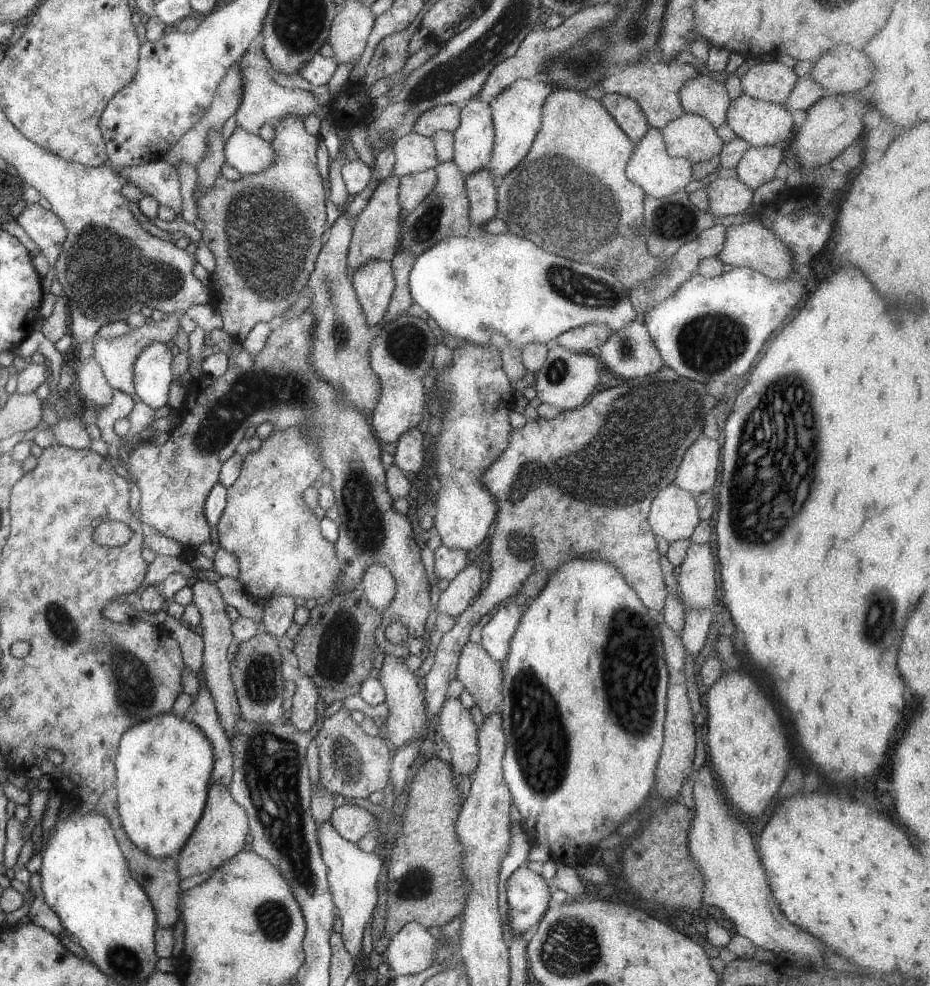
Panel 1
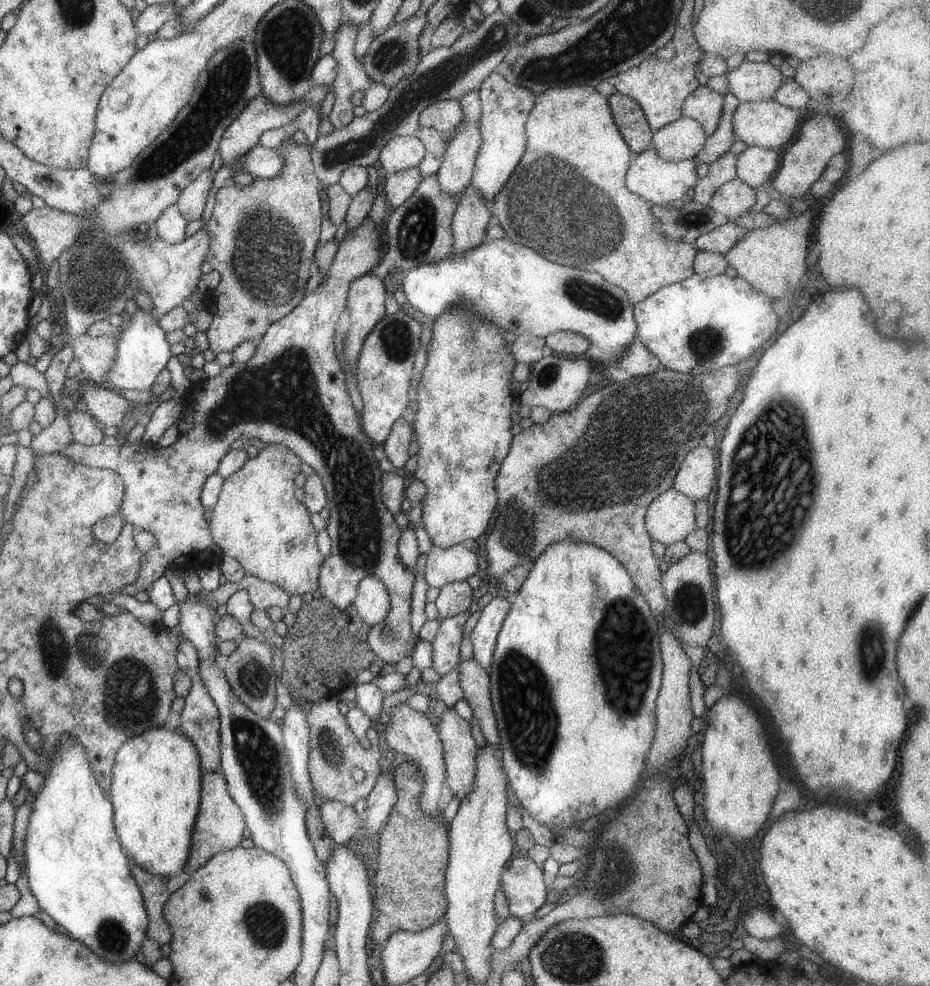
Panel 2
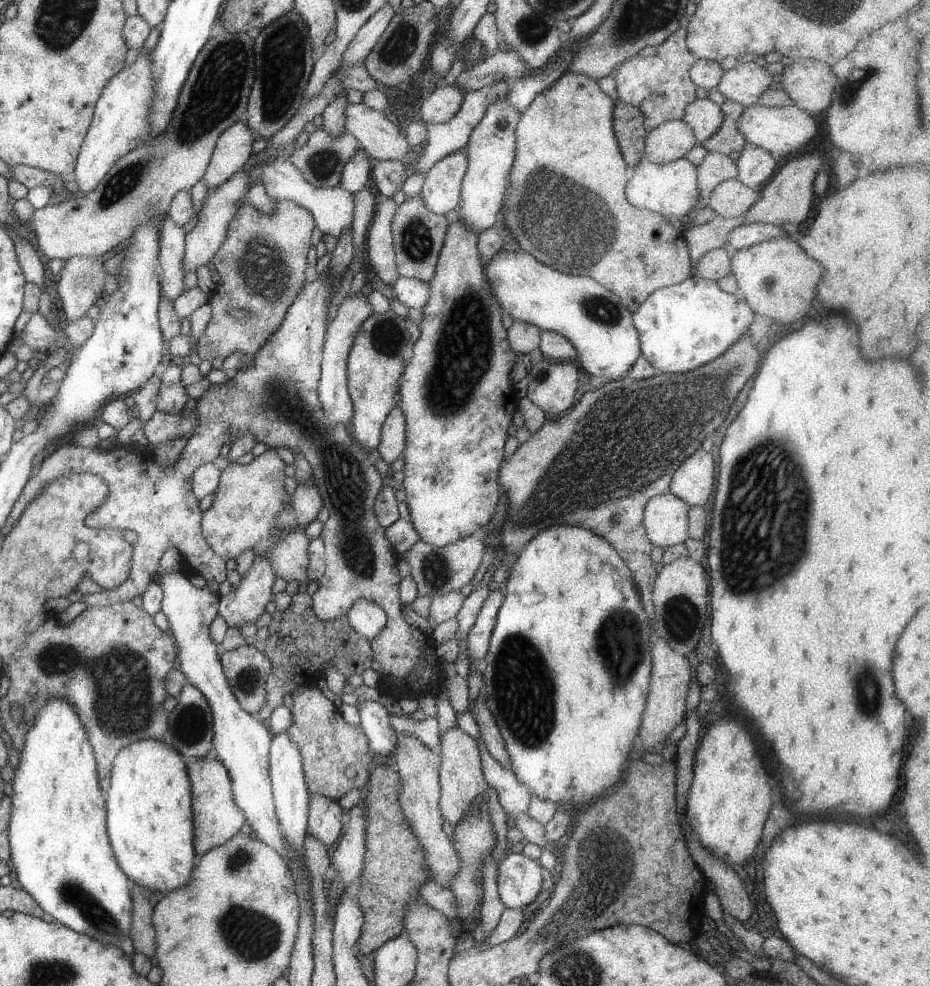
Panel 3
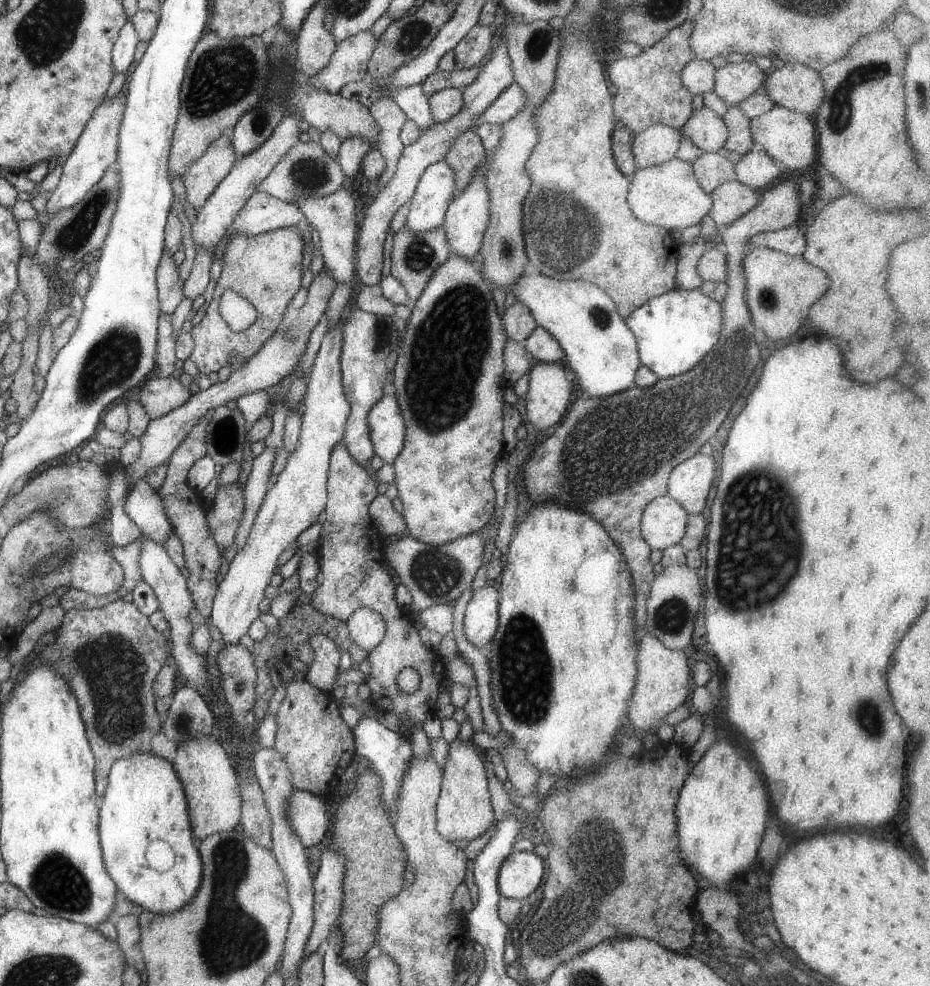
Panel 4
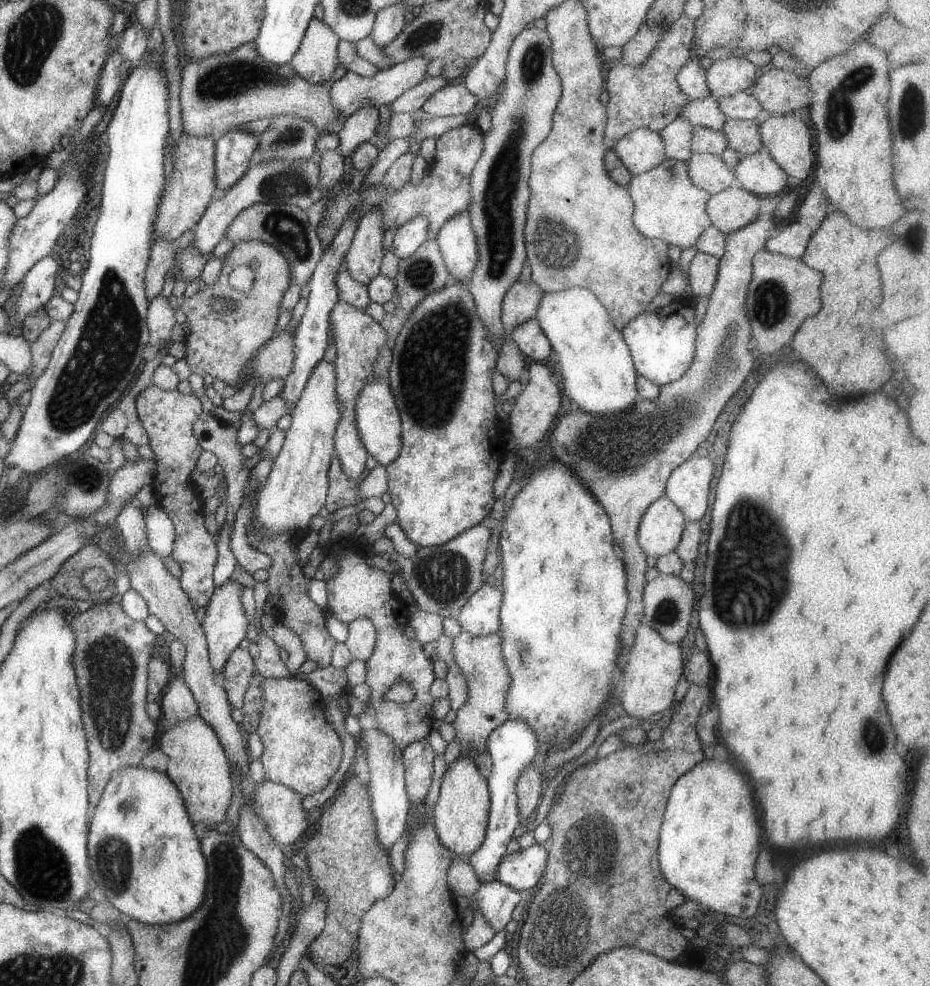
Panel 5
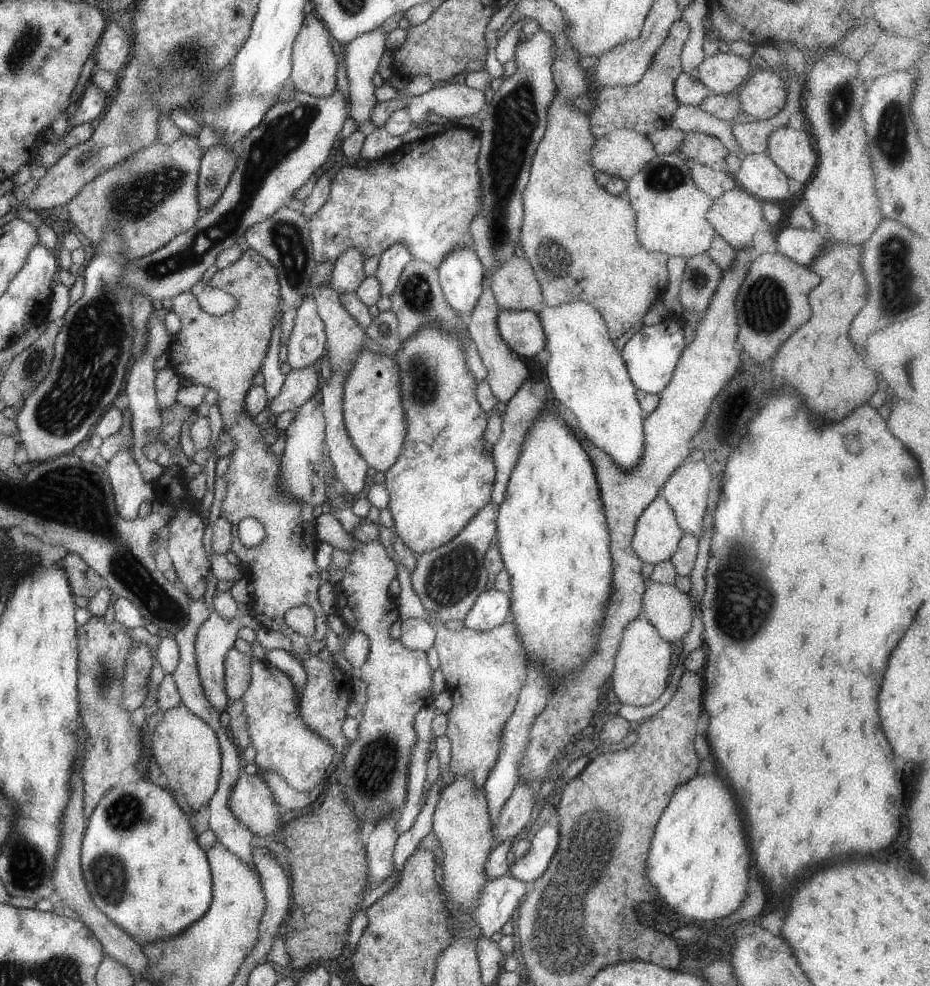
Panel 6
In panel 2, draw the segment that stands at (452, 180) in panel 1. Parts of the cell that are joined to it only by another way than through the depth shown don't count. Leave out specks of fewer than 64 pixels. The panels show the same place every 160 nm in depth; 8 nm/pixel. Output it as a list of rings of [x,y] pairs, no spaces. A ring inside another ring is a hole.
[[[436,173],[423,178],[413,194],[393,209],[382,227],[386,240],[379,264],[367,274],[377,275],[383,280],[387,274],[397,268],[406,272],[421,263],[437,262],[451,253],[454,236],[450,229],[453,213],[457,208],[457,196],[445,192],[440,187]]]

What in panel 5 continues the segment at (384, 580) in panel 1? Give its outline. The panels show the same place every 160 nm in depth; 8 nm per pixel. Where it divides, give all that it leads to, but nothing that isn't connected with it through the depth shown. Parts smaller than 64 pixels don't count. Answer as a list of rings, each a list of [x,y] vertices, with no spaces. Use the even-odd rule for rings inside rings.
[[[357,618],[348,622],[347,631],[344,644],[352,660],[365,662],[374,648],[376,636],[373,624],[367,618]]]

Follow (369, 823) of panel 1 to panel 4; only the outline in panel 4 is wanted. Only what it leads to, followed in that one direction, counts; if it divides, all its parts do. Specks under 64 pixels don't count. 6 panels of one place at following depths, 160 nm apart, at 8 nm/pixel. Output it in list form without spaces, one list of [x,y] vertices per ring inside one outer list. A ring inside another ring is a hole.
[[[295,789],[286,804],[286,817],[304,847],[317,845],[331,826],[328,801],[307,791]]]

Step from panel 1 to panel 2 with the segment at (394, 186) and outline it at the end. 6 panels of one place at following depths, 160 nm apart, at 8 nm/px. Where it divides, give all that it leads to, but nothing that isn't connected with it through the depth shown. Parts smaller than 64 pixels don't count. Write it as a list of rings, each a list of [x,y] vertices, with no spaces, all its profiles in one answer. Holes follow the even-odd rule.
[[[365,217],[355,228],[352,228],[338,242],[338,249],[331,261],[329,272],[323,275],[321,283],[310,294],[305,295],[289,314],[269,325],[269,328],[256,342],[253,356],[247,362],[237,364],[235,361],[219,369],[216,375],[205,378],[192,386],[185,400],[190,404],[192,425],[188,431],[181,433],[175,442],[167,448],[139,448],[138,444],[85,446],[69,443],[61,452],[76,463],[88,467],[111,469],[117,472],[124,484],[122,505],[116,515],[107,515],[97,519],[91,532],[95,539],[110,543],[119,536],[125,523],[132,524],[136,530],[150,532],[155,539],[156,548],[142,554],[140,569],[134,580],[133,590],[145,591],[150,584],[162,576],[167,567],[176,569],[197,570],[203,566],[218,564],[223,557],[222,550],[211,538],[208,523],[203,519],[203,505],[200,503],[200,492],[204,480],[216,472],[218,461],[230,449],[229,444],[237,438],[247,443],[257,438],[265,444],[279,444],[292,450],[301,460],[313,468],[321,479],[326,492],[329,517],[326,531],[330,538],[330,551],[321,563],[318,574],[318,589],[321,597],[326,598],[333,606],[343,610],[348,602],[354,600],[358,582],[366,576],[374,576],[383,583],[390,598],[390,607],[385,618],[369,628],[366,641],[373,652],[373,657],[393,665],[401,658],[411,655],[417,642],[411,635],[410,604],[414,575],[409,567],[403,565],[397,553],[397,539],[402,528],[395,522],[392,514],[385,508],[380,495],[382,473],[378,462],[372,455],[373,442],[364,433],[360,417],[353,409],[341,366],[335,357],[333,347],[333,326],[339,318],[346,302],[349,283],[358,276],[365,275],[374,269],[381,260],[384,241],[380,241],[378,226]],[[382,631],[393,633],[391,638],[383,640]]]

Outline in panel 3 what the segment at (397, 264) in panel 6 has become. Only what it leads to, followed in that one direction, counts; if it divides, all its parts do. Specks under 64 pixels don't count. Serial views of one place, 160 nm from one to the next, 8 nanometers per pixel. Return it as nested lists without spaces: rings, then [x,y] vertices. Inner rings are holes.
[[[455,149],[425,171],[420,195],[430,213],[451,216],[460,199],[462,176],[467,165],[465,149]]]

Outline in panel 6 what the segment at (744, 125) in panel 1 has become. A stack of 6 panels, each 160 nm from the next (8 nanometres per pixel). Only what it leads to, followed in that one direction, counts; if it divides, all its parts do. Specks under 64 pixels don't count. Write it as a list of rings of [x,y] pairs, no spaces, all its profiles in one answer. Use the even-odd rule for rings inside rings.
[[[785,125],[772,130],[765,152],[787,178],[803,186],[814,173],[817,155],[809,142],[807,128],[795,130]]]

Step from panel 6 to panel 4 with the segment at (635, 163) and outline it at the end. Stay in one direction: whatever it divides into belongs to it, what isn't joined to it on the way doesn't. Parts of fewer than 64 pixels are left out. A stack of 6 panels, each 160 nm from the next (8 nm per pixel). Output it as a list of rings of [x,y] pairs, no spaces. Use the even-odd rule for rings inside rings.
[[[651,125],[637,133],[631,149],[636,168],[652,167],[673,158],[681,137],[678,129],[667,125]]]

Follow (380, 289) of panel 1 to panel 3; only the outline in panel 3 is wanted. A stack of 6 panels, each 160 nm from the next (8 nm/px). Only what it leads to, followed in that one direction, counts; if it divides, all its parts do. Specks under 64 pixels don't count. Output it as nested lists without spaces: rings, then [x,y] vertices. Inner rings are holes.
[[[361,293],[345,297],[338,305],[335,318],[325,329],[322,359],[320,362],[320,377],[317,383],[317,396],[324,412],[326,423],[349,424],[352,417],[352,402],[347,390],[347,357],[361,323],[373,313],[367,299]]]

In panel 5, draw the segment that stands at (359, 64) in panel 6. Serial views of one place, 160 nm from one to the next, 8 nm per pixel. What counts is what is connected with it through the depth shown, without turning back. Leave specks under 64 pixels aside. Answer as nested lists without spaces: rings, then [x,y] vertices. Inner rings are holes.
[[[395,2],[395,4],[376,12],[369,35],[377,47],[381,48],[401,32],[407,20],[407,12],[403,10],[402,2]],[[361,105],[344,120],[342,129],[337,134],[336,147],[342,157],[350,156],[360,144],[366,143],[375,134],[377,111],[375,106]]]

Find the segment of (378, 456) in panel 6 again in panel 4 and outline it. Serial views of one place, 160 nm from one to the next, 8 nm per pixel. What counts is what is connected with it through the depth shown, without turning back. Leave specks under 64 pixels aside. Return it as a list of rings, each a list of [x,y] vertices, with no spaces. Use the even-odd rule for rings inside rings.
[[[383,395],[367,413],[374,454],[390,465],[404,445],[405,423],[394,396]]]

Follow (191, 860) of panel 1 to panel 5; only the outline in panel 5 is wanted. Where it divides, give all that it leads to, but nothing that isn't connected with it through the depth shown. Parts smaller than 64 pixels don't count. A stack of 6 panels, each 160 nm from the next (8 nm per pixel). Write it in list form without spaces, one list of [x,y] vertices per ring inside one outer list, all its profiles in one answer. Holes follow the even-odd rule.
[[[197,715],[161,731],[156,744],[168,758],[165,773],[177,787],[191,823],[203,822],[207,827],[221,823],[231,800],[231,778],[230,764],[215,732]]]

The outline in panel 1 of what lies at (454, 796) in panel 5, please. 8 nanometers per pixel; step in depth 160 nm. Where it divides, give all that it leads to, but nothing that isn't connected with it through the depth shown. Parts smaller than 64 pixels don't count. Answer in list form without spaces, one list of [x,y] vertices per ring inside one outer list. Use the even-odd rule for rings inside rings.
[[[449,697],[443,701],[440,711],[437,714],[439,718],[439,731],[437,733],[438,743],[449,749],[451,758],[448,761],[452,766],[454,775],[472,775],[478,757],[478,727],[472,719],[468,708],[465,708],[458,698]]]

